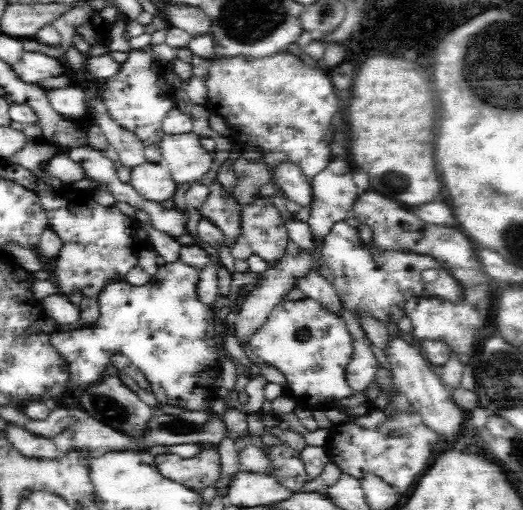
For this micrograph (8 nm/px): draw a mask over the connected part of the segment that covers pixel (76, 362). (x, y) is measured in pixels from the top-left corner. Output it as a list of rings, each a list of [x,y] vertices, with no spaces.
[[[176,261],[172,265],[164,265],[158,269],[158,275],[150,279],[148,285],[134,287],[126,281],[112,281],[104,287],[104,291],[98,297],[100,303],[100,319],[92,323],[88,329],[78,329],[76,333],[62,335],[58,331],[52,333],[52,345],[58,349],[58,353],[68,361],[70,367],[70,379],[76,387],[84,389],[90,385],[96,385],[104,379],[104,373],[108,373],[108,367],[112,365],[114,355],[128,357],[142,373],[148,377],[148,383],[154,385],[152,393],[162,405],[174,405],[174,407],[186,407],[186,409],[198,409],[202,411],[202,405],[212,401],[216,393],[216,381],[218,369],[216,357],[214,357],[214,319],[210,309],[202,307],[196,297],[194,289],[198,283],[198,269],[192,269],[184,261]]]

